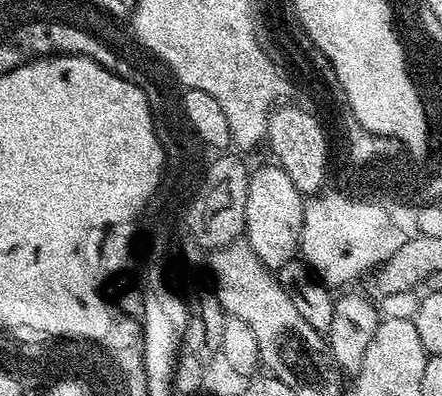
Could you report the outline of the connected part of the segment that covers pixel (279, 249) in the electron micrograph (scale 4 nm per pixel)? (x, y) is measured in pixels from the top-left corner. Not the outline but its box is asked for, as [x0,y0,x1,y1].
[244,164,305,271]

